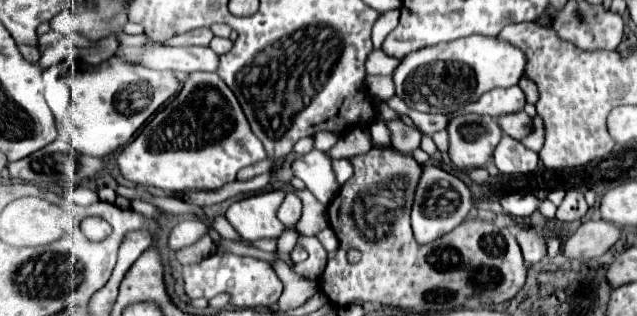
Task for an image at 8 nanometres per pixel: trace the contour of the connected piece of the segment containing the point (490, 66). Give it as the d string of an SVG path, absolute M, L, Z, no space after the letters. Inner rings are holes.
M475 34L411 52L401 60L393 78L397 96L401 96L409 108L431 114L453 114L493 88L515 86L525 72L525 64L527 58L517 46L497 36Z

